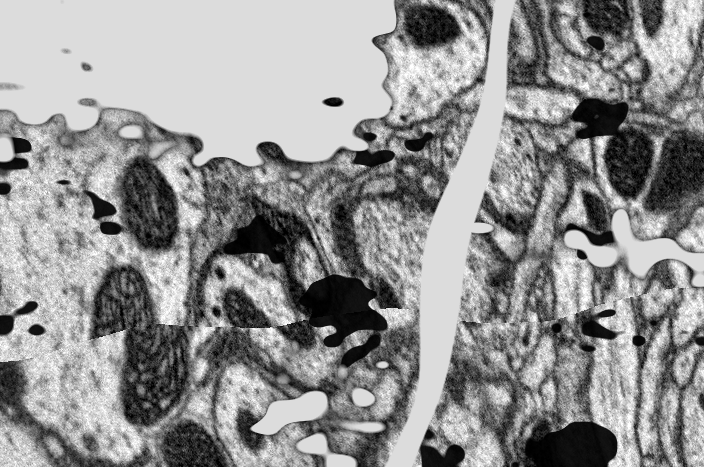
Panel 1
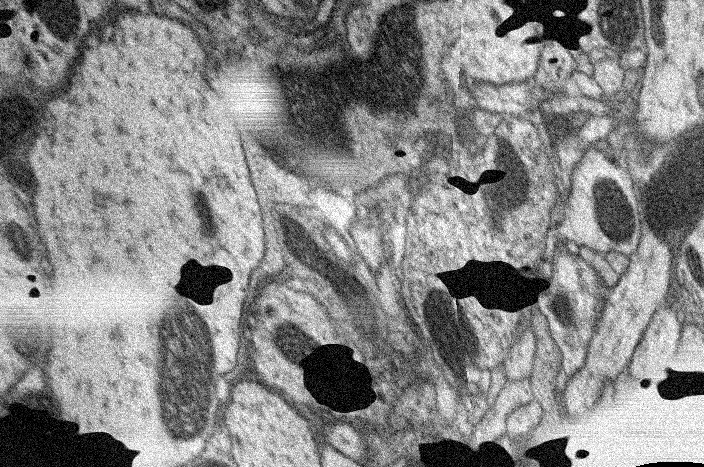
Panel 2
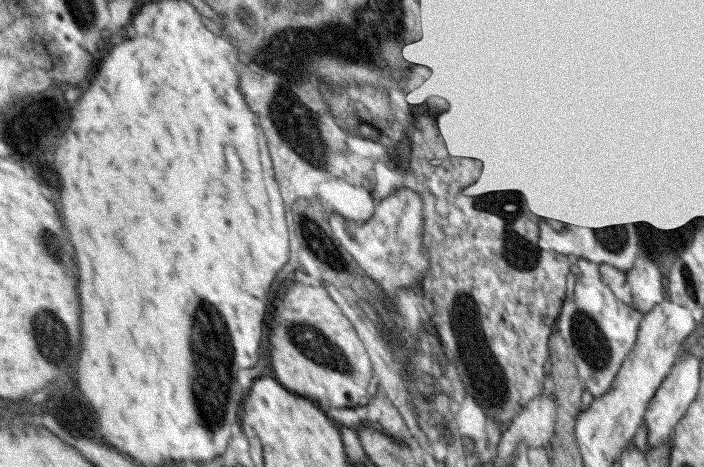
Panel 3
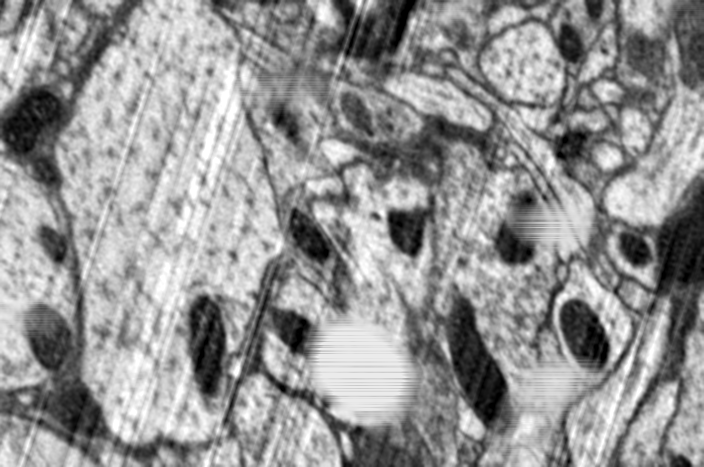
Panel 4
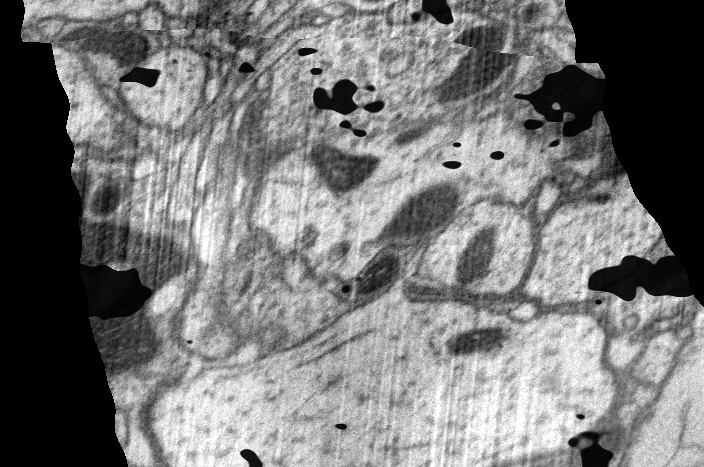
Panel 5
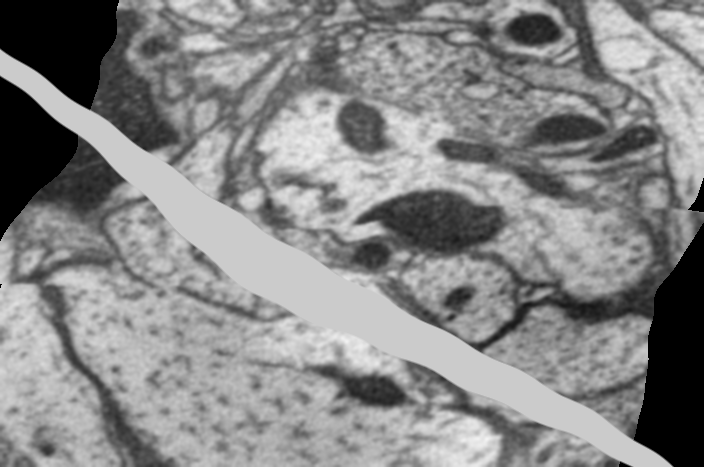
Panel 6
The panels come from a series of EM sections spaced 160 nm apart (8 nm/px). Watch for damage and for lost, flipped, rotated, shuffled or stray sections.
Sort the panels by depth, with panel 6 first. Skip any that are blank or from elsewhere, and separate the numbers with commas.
6, 5, 4, 3, 2, 1

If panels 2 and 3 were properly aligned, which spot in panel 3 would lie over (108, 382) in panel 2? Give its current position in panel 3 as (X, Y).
(123, 376)

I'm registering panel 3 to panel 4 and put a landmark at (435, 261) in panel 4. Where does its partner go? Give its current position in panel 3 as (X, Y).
(451, 271)

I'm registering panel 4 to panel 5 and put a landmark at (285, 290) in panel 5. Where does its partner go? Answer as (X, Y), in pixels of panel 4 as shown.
(315, 143)

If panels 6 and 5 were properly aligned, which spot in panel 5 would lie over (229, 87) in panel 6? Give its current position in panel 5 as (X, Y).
(193, 184)

